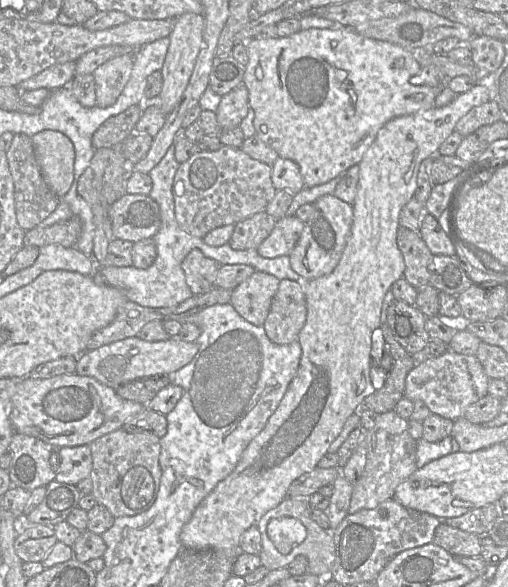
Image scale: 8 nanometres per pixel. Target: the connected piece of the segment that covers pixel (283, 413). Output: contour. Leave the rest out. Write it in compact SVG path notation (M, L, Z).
M479 80L478 83L469 91L458 94L453 101L443 107L433 106L432 108L419 110L418 112L399 116L388 121L377 133L376 138L365 152L362 160L359 162L359 181L357 193L352 204L353 207L353 223L350 235L347 239L346 246L336 268L328 275L307 280L304 279L303 290L307 303L306 322L299 332L298 342L302 348L302 355L298 367L298 371L280 401L275 412L268 419L265 427L255 436L243 451L239 462L234 470L223 480L221 480L215 488L201 501L193 512L190 520L183 526L180 533L180 542L185 550L206 550L206 549L224 549L239 547L240 537L244 531L253 525L257 525L261 517L270 509L279 505L287 498L288 489L291 483L301 475L312 471L318 465L319 460L328 452L331 443L339 436L347 418L359 412L363 407L364 399L372 394L375 389L370 379L370 368L373 365L373 342L372 333L380 327L380 316L382 302L386 292L391 289L392 284L399 278L403 277L405 270L405 262L403 255L397 244L397 231L399 228L399 215L403 206L414 196L417 188L417 176L420 163L429 156L438 155L439 147L442 142L454 131L455 126L460 118L466 115L473 107L482 105L492 99L491 80Z

